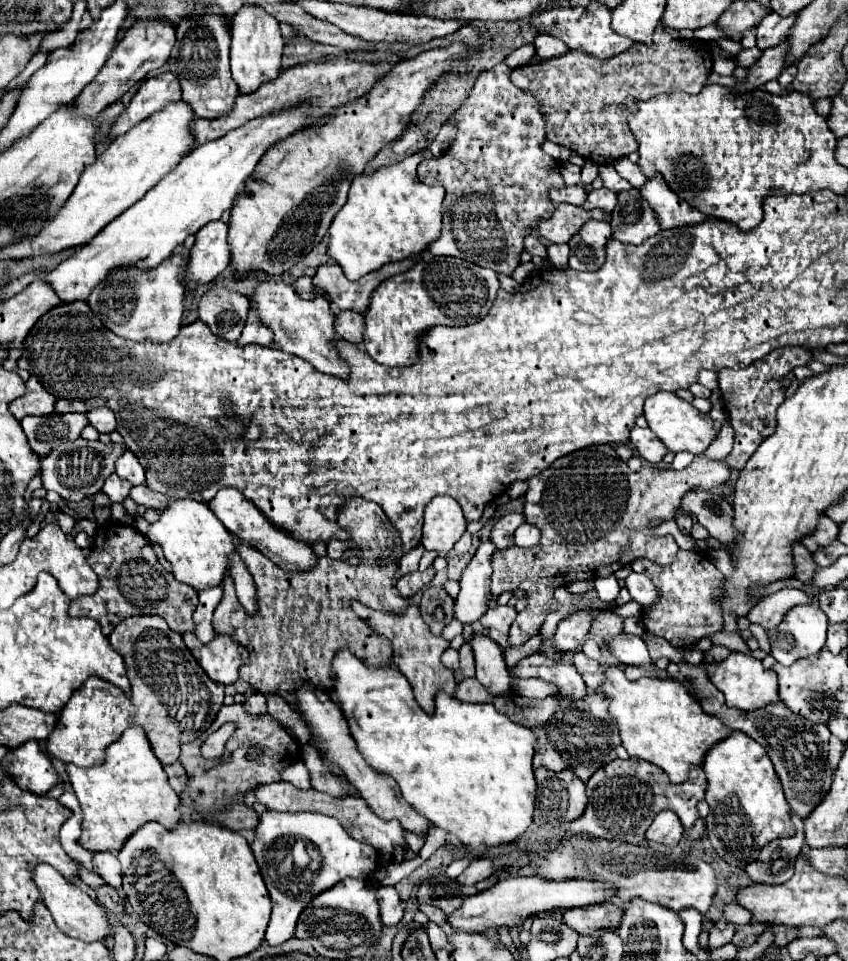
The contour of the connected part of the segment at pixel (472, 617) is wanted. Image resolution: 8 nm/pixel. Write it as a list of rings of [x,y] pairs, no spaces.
[[[486,541],[478,547],[476,555],[472,557],[470,565],[464,569],[460,577],[460,593],[456,597],[454,613],[456,619],[462,623],[474,623],[478,621],[486,609],[488,601],[492,597],[490,593],[490,575],[492,575],[492,565],[490,557],[496,551],[492,541]]]

